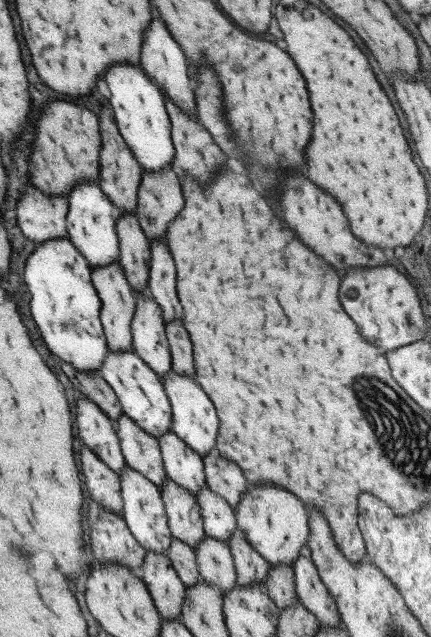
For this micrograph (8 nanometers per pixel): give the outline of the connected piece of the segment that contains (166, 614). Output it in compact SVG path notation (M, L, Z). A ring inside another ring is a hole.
M147 551L144 563L135 569L135 574L151 594L161 619L181 617L187 587L166 554Z

